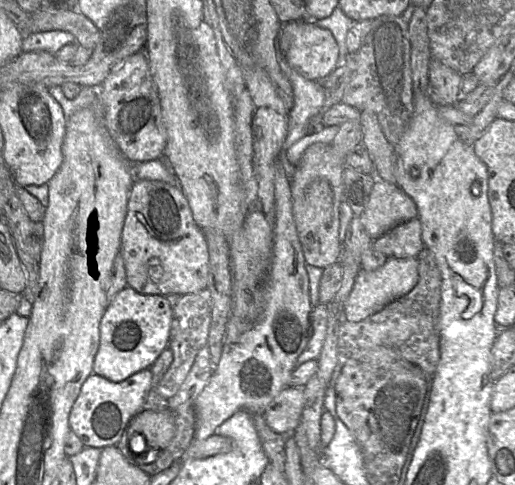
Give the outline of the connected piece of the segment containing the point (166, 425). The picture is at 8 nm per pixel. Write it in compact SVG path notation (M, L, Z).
M140 410L127 426L133 437L142 436L145 445L155 450L150 457L155 460L175 434L175 419L169 410Z

